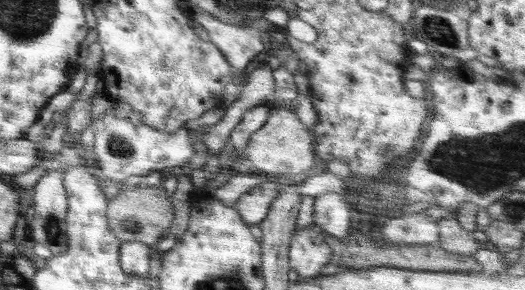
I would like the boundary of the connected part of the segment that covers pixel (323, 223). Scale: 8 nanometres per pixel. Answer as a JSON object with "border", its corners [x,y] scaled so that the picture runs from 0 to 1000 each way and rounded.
{"border":[[[621,666],[598,679],[596,766],[613,797],[621,797],[627,814],[638,821],[657,821],[667,800],[667,786],[676,783],[672,748],[672,714],[659,697],[659,686],[648,669]]]}

